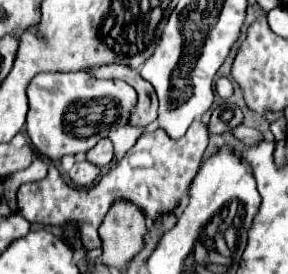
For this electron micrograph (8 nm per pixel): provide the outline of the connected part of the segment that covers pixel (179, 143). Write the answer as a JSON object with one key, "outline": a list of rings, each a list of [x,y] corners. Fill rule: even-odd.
{"outline":[[[196,119],[180,139],[172,139],[170,135],[166,135],[166,131],[158,127],[152,133],[142,133],[134,143],[134,147],[128,149],[126,155],[116,163],[116,167],[112,167],[100,179],[100,183],[96,183],[90,189],[70,187],[62,179],[58,169],[52,165],[42,181],[20,185],[18,213],[30,223],[56,225],[56,227],[74,223],[78,227],[78,233],[82,235],[84,247],[98,249],[102,245],[98,227],[104,215],[108,213],[108,209],[116,201],[132,201],[136,207],[144,211],[144,215],[150,221],[176,211],[202,163],[206,147],[208,147],[208,131],[200,119]]]}

